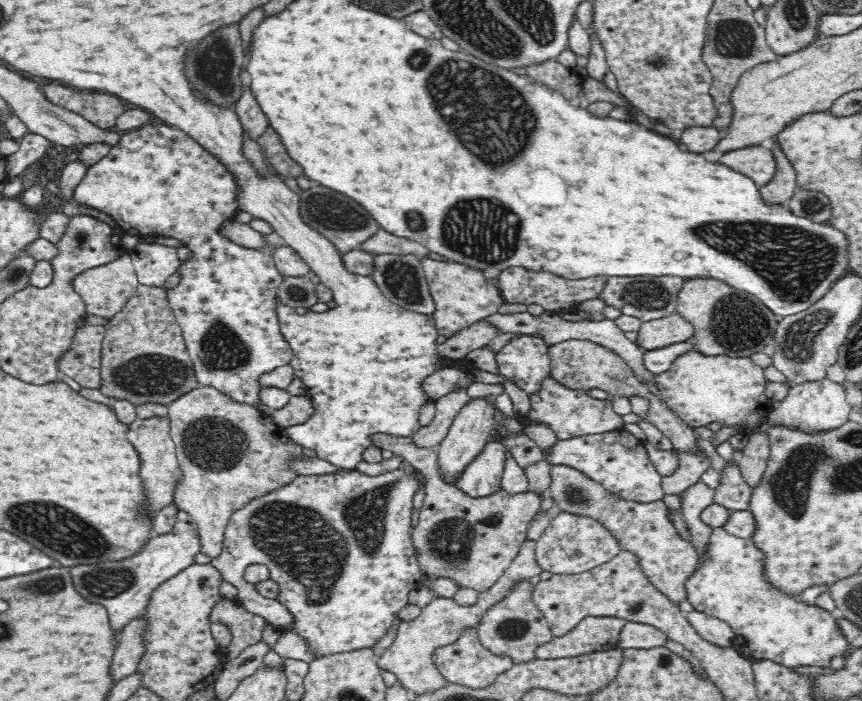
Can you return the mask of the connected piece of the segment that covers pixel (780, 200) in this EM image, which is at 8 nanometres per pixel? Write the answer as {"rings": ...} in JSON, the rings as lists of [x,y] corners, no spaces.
{"rings":[[[770,141],[768,147],[773,152],[776,170],[772,182],[768,182],[766,186],[760,186],[760,194],[764,204],[784,204],[798,189],[797,174],[776,142]]]}

